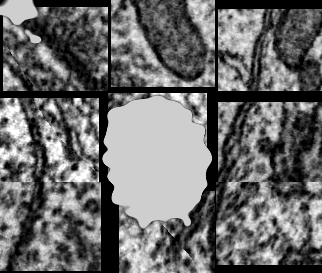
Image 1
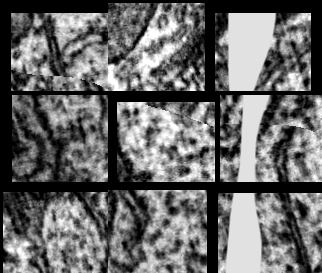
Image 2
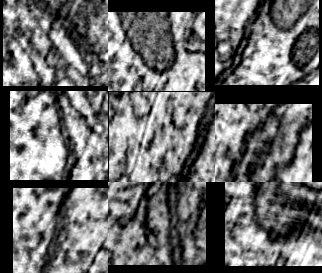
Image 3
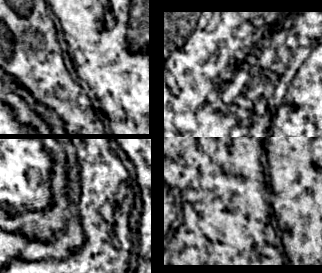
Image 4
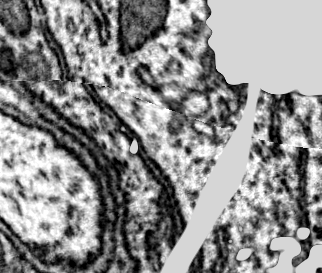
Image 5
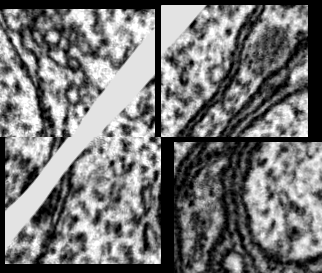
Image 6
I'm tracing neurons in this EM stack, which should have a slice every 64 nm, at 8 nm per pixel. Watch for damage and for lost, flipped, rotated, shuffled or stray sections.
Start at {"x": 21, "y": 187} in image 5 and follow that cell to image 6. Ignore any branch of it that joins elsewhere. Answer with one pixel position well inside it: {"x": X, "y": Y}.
{"x": 313, "y": 163}

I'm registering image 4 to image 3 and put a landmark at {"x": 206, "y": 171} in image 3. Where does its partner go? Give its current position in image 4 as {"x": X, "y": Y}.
{"x": 104, "y": 172}

